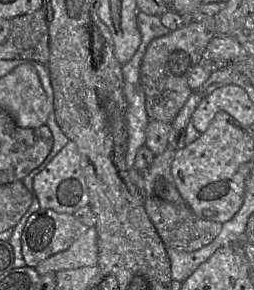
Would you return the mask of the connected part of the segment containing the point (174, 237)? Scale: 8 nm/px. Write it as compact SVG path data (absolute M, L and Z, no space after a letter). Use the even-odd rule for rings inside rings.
M197 91L190 94L184 106L171 122L173 130L167 148L163 153L156 155L149 168L142 173L144 207L149 218L165 247L183 252L196 251L208 245L220 233L223 224L199 218L180 195L171 173L172 162L176 154L186 146L184 137L187 124L201 100L202 97Z

